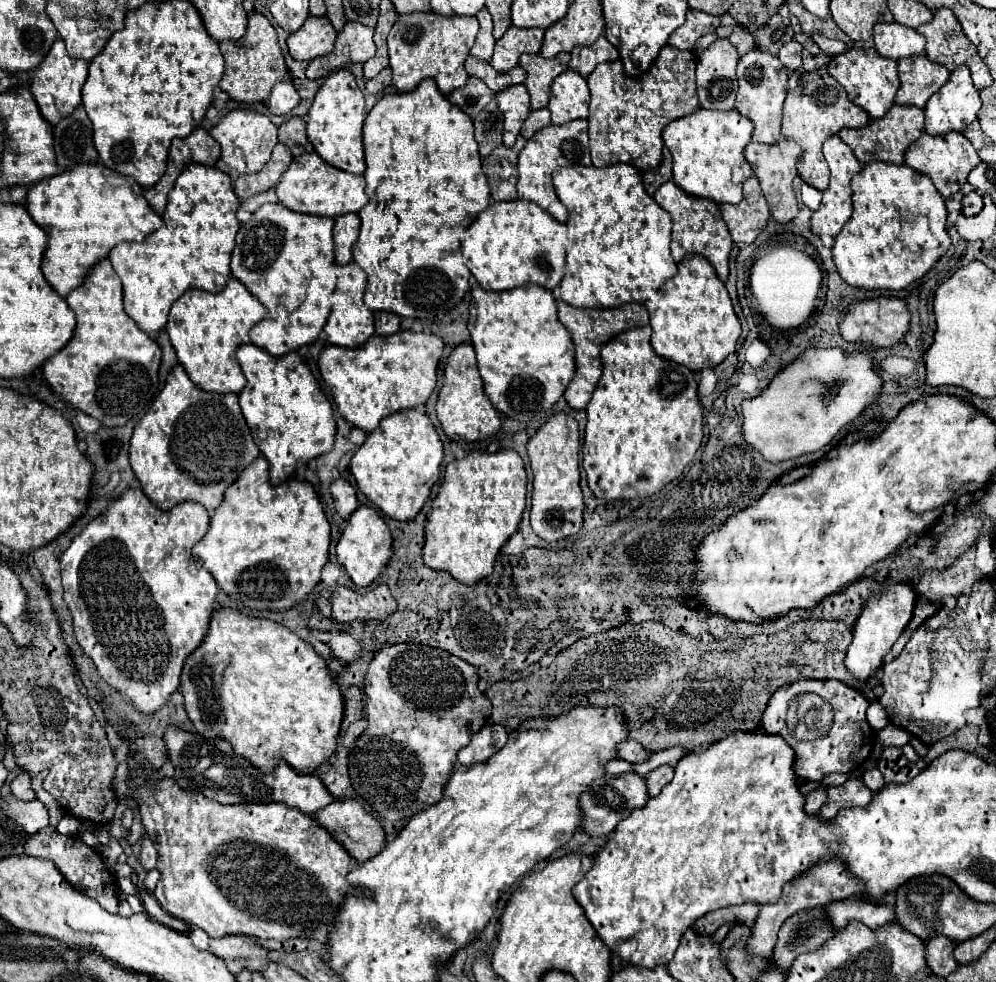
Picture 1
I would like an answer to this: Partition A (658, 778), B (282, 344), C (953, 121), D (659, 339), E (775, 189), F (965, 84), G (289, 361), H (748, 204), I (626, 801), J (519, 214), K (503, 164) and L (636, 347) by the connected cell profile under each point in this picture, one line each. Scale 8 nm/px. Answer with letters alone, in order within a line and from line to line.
A
B
C F
D
E
G
H
I
J
K
L

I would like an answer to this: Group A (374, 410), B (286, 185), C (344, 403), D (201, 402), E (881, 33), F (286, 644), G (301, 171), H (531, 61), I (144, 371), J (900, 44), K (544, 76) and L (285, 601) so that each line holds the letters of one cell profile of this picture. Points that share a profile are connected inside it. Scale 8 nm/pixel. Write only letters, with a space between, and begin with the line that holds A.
A C
B G
D
E J
F
H K
I
L

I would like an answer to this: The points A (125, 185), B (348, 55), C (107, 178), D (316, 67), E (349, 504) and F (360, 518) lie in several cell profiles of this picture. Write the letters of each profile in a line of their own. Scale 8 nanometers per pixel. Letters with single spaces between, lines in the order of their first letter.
A C
B D
E
F

